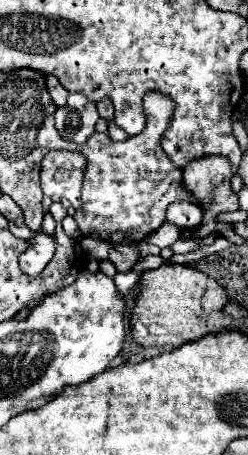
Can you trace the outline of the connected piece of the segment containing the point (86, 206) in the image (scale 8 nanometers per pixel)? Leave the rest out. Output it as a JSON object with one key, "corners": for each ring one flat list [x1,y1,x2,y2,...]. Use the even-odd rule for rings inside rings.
{"corners":[[146,94,144,96,144,112,146,112,146,128,130,136,124,142,112,142,110,136,94,132,90,140,80,146,78,152,86,158,86,170,84,170,84,188,82,188,82,208,76,210,74,220,84,236,106,240,110,244,138,244,142,242,150,232,154,232,158,226,166,220,166,208,174,200,188,200,196,202,188,190,182,188,182,170,176,170,168,158,164,158,164,150,160,150,160,138,164,130,168,128,168,122,172,118,172,100,164,94]]}

